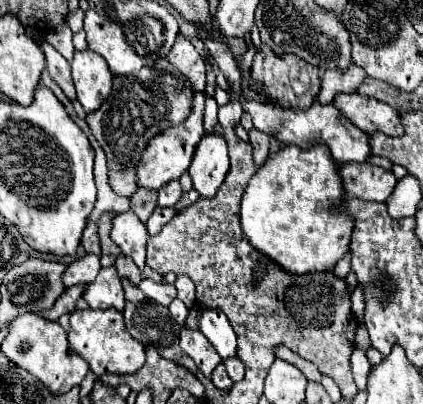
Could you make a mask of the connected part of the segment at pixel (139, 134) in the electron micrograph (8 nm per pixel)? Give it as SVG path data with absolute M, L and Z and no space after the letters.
M160 60L140 74L116 76L112 96L98 112L86 116L94 138L102 144L108 158L108 182L120 196L130 198L136 192L136 166L150 138L162 130L180 124L192 112L194 90L190 80L178 72L168 60Z

